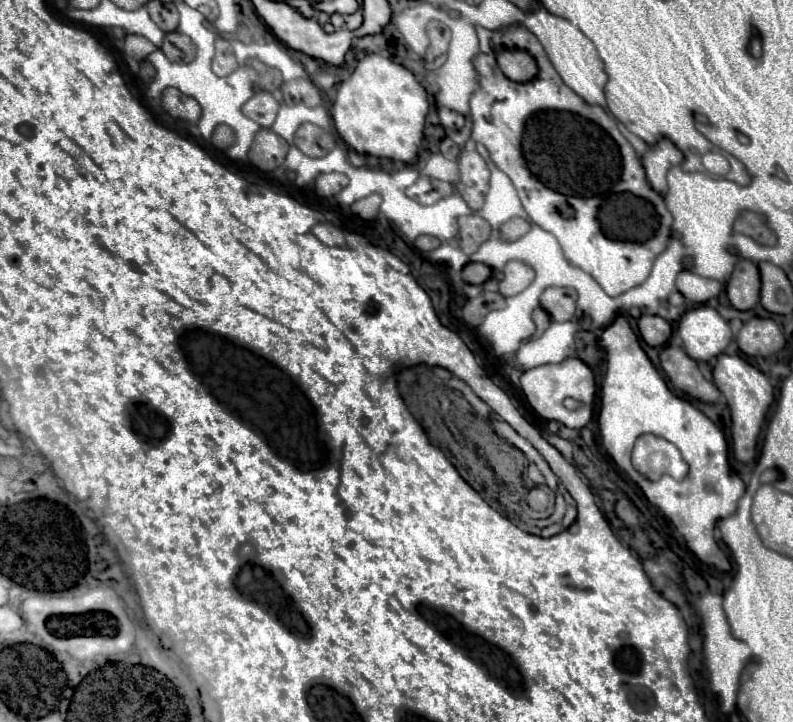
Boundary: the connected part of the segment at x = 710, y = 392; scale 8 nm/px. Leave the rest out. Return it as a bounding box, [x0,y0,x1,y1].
[660,345,720,403]

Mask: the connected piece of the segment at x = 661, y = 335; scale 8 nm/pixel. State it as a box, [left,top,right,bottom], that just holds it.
[638,315,672,347]

